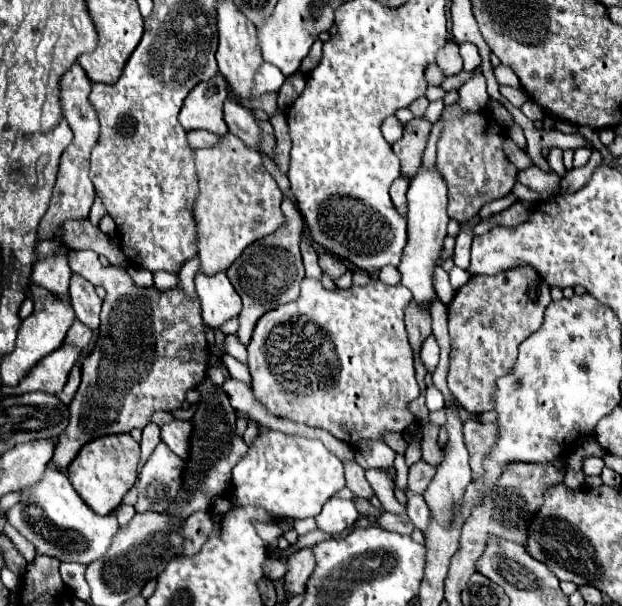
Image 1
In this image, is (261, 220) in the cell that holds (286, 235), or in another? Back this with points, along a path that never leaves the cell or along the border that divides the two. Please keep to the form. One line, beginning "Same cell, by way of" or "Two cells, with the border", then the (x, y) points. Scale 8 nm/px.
Two cells, with the border (226, 271), (241, 256), (245, 248), (248, 248), (265, 236), (270, 236), (282, 225), (286, 224), (285, 215), (281, 208), (284, 197)

